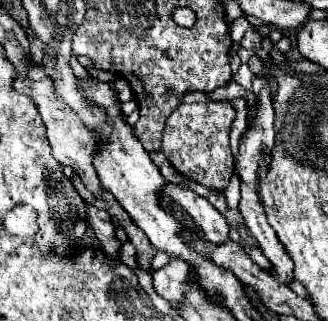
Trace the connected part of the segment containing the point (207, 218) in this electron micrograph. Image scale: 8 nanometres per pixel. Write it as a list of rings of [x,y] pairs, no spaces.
[[[168,183],[164,187],[162,201],[164,201],[164,207],[168,207],[170,203],[178,203],[188,213],[186,225],[200,227],[200,231],[204,233],[204,237],[210,243],[222,245],[226,241],[230,241],[230,225],[228,225],[226,217],[220,215],[204,197],[196,195],[194,191]]]

